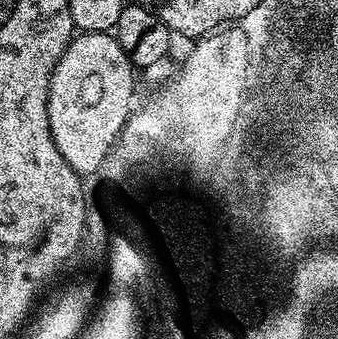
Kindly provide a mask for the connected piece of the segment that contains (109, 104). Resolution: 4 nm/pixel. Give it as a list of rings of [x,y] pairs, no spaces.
[[[90,31],[78,34],[59,57],[49,78],[47,117],[57,149],[78,175],[96,176],[117,143],[133,101],[135,66],[116,34]]]

